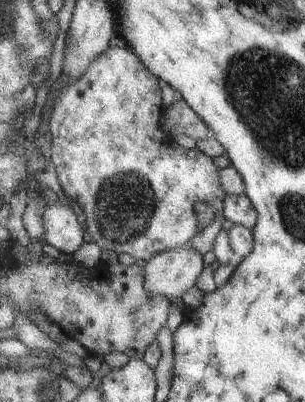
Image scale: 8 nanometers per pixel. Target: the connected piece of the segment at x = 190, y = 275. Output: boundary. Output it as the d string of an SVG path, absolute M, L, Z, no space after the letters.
M180 247L171 251L157 254L146 262L145 287L153 295L162 295L169 299L182 298L184 293L196 287L196 280L204 270L204 256L196 250Z

